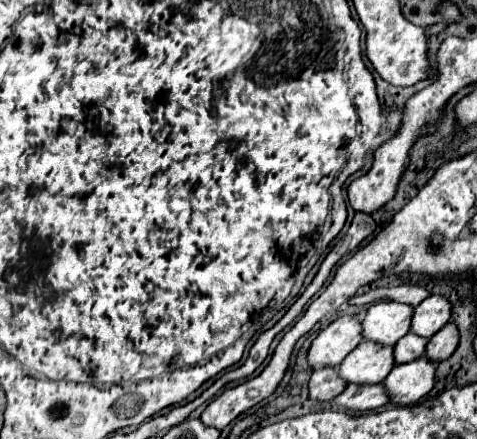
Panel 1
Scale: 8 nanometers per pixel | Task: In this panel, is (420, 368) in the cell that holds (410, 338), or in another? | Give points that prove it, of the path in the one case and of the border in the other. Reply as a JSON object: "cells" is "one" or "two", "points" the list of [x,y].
{"cells":"two","points":[[396,364],[409,363],[409,361],[414,361],[415,359],[419,359],[419,357],[425,356]]}

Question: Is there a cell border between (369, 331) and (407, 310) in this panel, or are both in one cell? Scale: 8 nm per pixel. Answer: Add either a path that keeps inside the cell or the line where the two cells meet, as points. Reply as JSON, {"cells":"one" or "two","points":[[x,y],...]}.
{"cells":"one","points":[[388,321]]}

